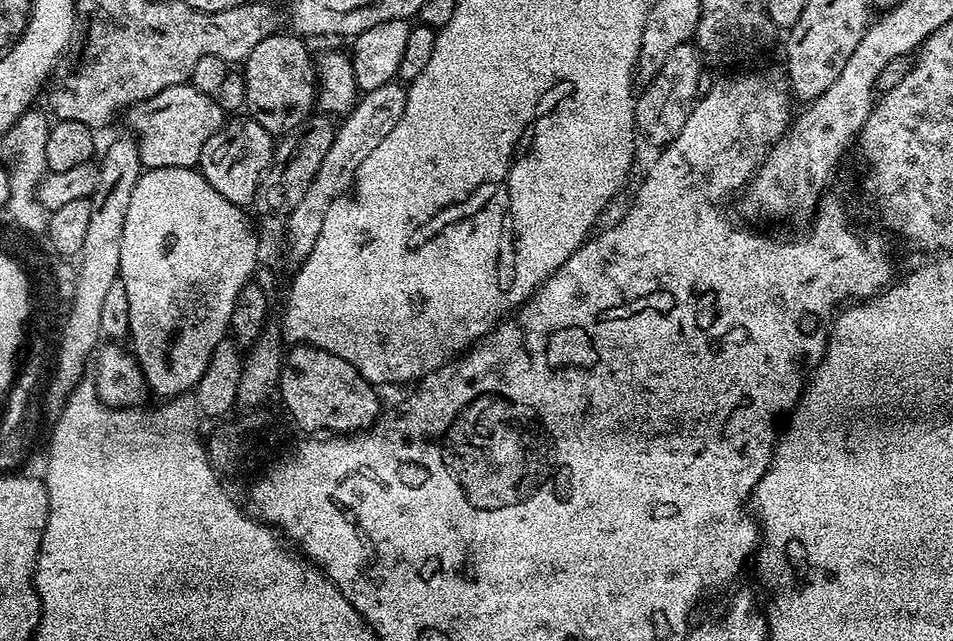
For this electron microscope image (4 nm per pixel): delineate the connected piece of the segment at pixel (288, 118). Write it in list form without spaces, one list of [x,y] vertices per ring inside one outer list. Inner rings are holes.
[[[273,34],[262,38],[242,62],[246,82],[246,112],[273,138],[295,132],[313,115],[318,91],[318,68],[303,39],[295,34]]]

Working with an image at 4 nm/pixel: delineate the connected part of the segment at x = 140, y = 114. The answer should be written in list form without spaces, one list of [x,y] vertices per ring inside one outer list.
[[[191,82],[175,84],[154,98],[146,98],[127,109],[127,131],[140,145],[140,163],[148,170],[192,170],[199,165],[202,146],[224,127],[226,114],[215,98],[202,94]]]

